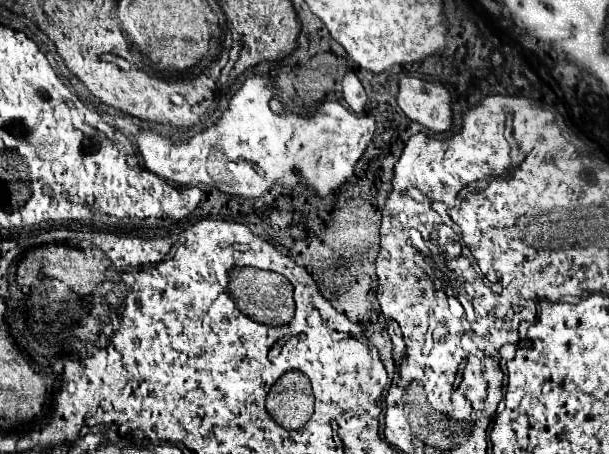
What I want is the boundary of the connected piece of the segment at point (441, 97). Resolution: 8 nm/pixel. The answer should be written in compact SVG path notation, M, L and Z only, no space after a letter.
M407 74L401 76L397 104L409 120L433 132L445 132L453 124L449 102L451 96L443 86Z

